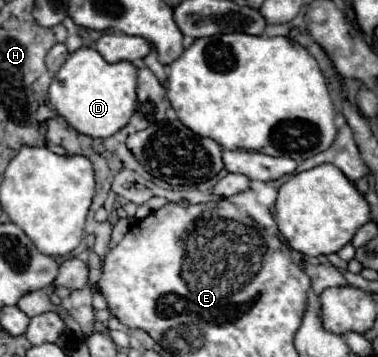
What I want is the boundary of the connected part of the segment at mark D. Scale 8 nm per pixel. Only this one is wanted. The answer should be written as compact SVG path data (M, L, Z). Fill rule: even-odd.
M82 47L68 55L66 63L56 73L48 99L56 113L82 135L110 137L128 125L136 109L136 67L128 61L106 63L96 49Z

